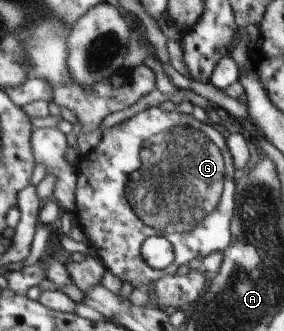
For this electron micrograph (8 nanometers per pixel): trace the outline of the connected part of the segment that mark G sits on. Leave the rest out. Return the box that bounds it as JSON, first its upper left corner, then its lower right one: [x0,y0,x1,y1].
[75,106,238,288]

